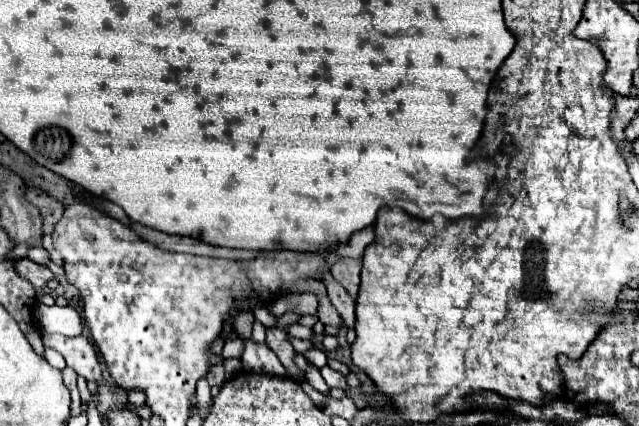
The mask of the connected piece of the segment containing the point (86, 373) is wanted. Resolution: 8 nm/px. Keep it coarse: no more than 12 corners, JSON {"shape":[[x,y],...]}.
{"shape":[[43,334],[43,344],[63,354],[85,380],[101,384],[93,342],[81,334]]}

